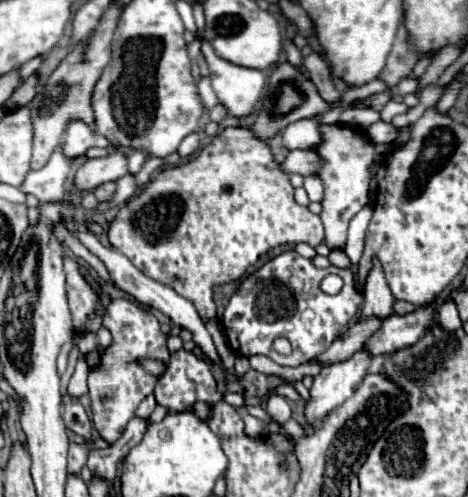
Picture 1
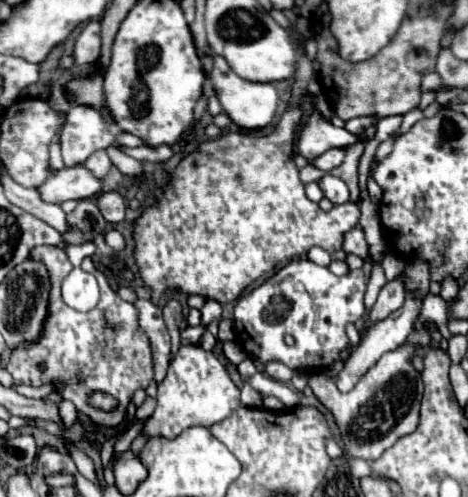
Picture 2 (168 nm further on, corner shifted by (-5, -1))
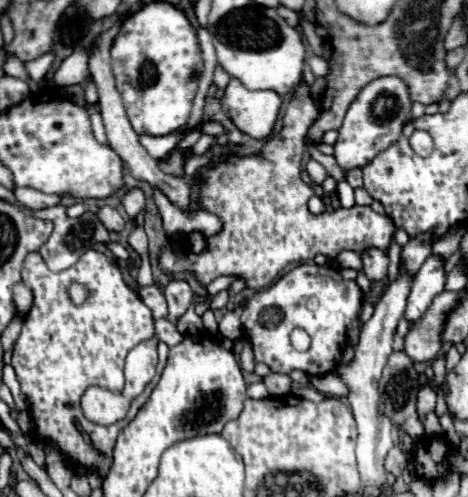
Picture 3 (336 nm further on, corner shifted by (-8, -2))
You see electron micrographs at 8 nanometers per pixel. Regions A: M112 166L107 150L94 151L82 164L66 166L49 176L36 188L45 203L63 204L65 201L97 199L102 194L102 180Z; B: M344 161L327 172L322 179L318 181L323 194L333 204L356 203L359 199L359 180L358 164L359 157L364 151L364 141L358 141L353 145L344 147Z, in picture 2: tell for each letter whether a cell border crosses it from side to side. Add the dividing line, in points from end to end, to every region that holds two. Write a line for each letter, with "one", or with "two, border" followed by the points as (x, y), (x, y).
A: two, border (81, 165), (95, 177), (102, 179)
B: two, border (329, 172), (338, 176), (348, 187), (350, 199)

